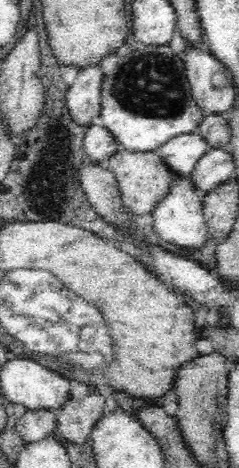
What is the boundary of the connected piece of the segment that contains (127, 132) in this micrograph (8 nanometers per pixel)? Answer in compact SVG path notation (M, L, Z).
M168 44L137 46L131 53L119 55L117 67L103 78L102 89L103 126L124 149L157 150L172 137L197 131L206 117L192 99L182 55L177 55Z

